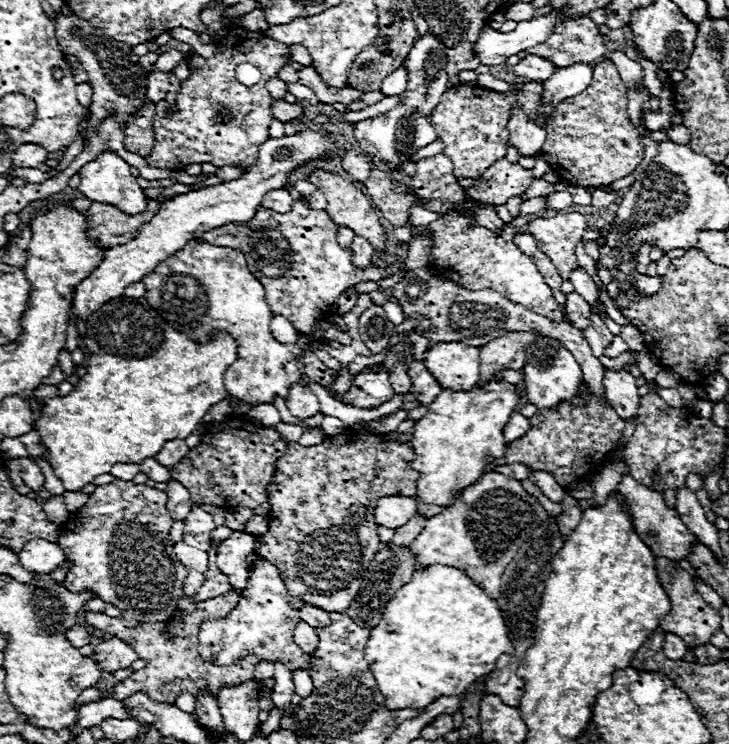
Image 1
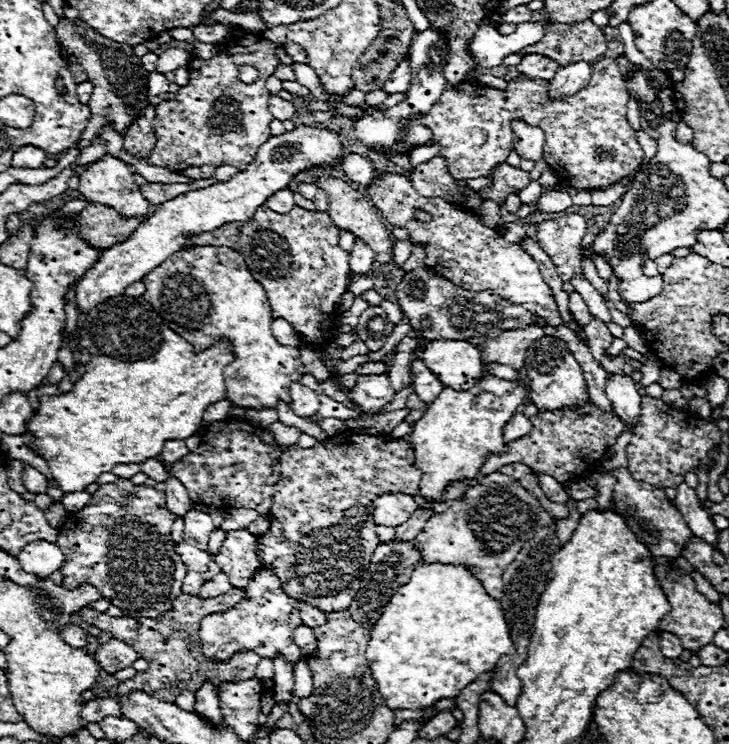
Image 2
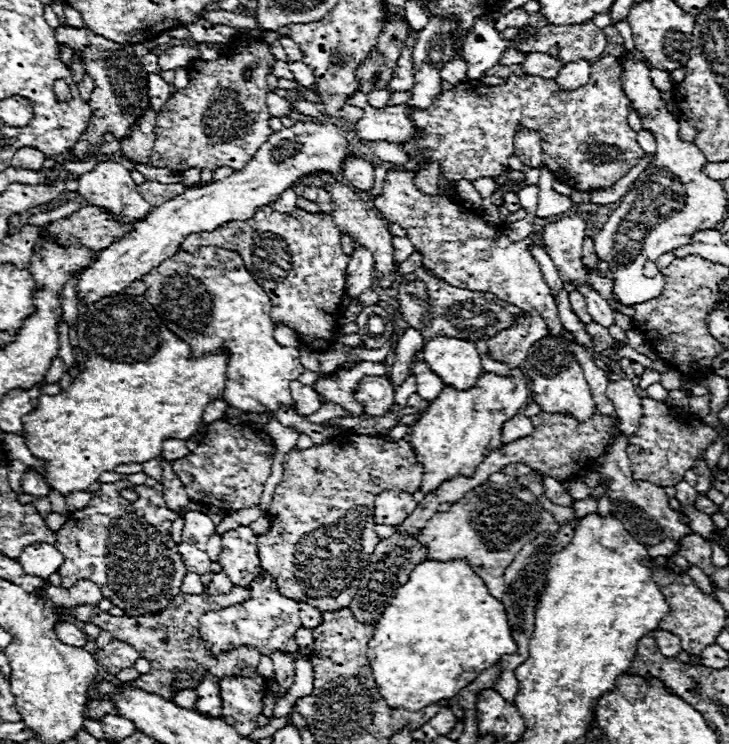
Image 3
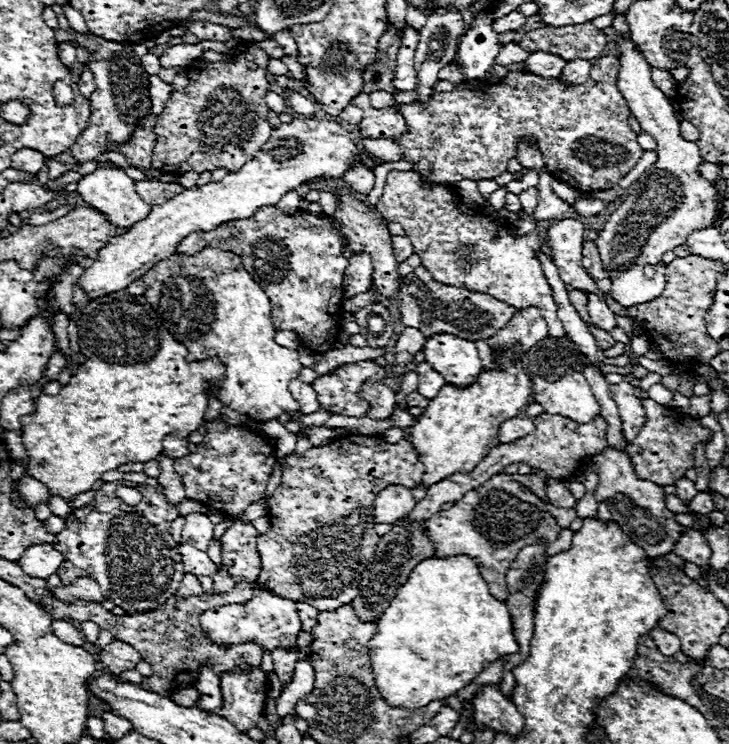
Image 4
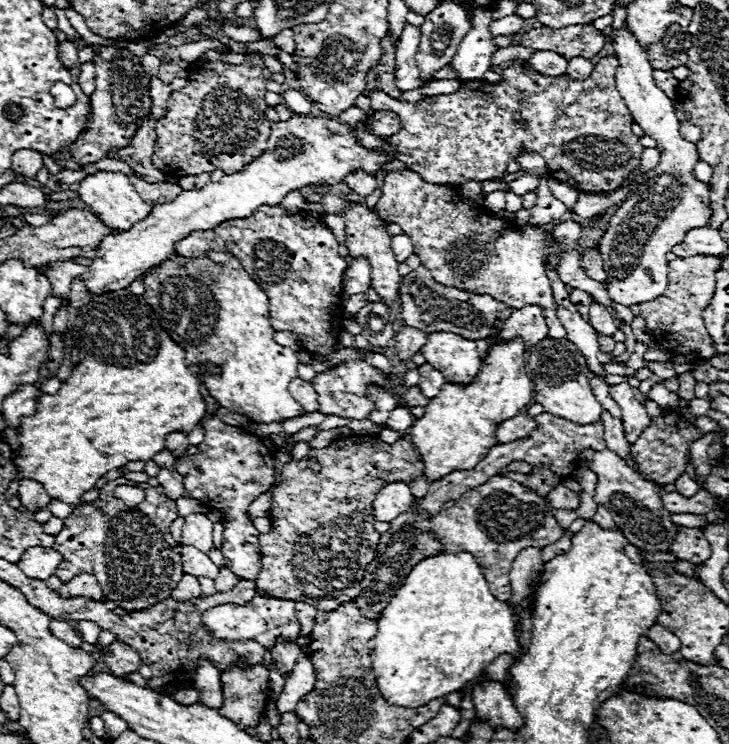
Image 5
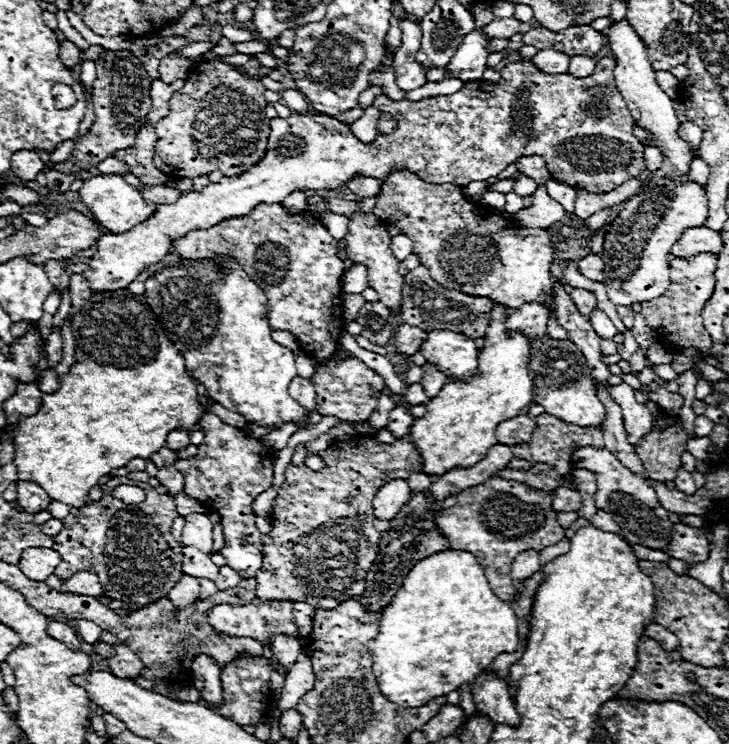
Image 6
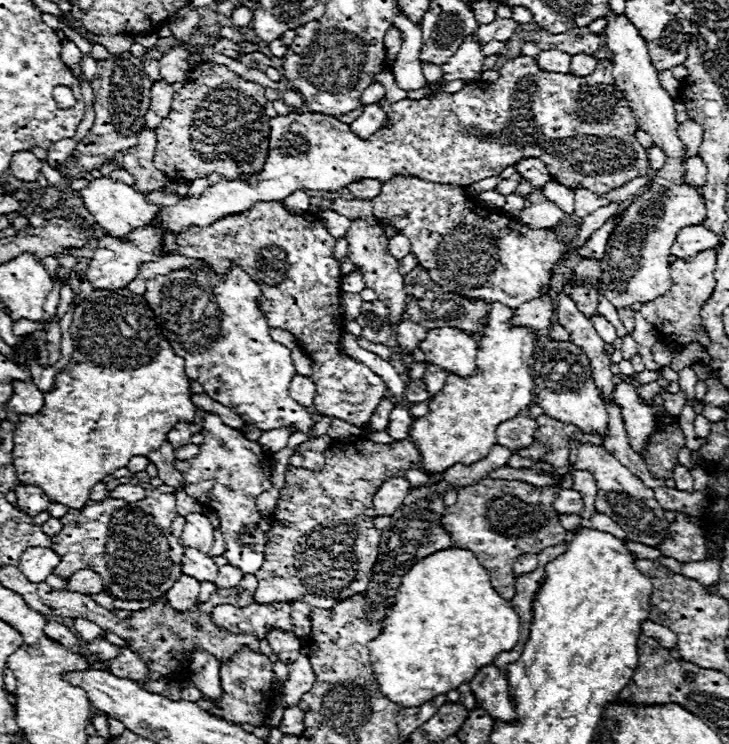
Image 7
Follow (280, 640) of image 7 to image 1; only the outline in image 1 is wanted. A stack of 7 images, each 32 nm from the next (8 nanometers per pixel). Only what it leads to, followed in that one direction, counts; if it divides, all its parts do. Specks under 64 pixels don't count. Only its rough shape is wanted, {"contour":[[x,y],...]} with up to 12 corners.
{"contour":[[274,664],[274,706],[290,714],[294,694],[292,672],[284,664]]}

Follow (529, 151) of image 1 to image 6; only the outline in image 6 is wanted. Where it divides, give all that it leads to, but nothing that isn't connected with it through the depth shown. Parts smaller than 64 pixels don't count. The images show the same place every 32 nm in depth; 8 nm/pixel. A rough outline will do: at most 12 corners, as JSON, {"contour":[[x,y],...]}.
{"contour":[[522,156],[518,172],[538,186],[552,178],[540,156]]}

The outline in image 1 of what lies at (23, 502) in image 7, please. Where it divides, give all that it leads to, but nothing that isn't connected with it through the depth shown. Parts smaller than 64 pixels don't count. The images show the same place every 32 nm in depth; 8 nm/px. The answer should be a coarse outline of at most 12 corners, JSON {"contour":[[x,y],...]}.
{"contour":[[20,458],[22,480],[32,492],[44,490],[44,474]]}

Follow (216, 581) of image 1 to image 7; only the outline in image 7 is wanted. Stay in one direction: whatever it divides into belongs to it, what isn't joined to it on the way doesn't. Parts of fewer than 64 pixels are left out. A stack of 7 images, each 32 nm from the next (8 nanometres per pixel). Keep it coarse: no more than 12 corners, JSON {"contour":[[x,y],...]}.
{"contour":[[230,564],[220,568],[218,588],[236,586],[244,574]]}

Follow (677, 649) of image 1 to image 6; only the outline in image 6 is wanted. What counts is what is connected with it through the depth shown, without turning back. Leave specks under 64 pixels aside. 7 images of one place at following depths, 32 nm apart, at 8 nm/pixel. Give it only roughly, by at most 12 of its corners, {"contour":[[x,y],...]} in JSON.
{"contour":[[648,624],[644,634],[672,652],[678,648],[674,632],[660,624]]}

